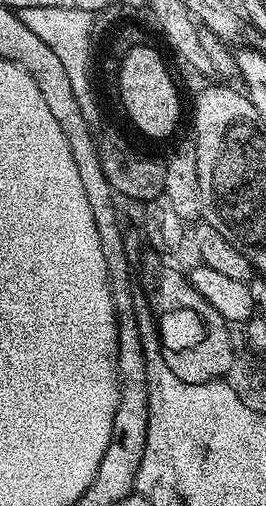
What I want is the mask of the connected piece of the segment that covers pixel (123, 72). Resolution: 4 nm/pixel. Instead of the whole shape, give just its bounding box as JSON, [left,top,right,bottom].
[119,43,179,137]

